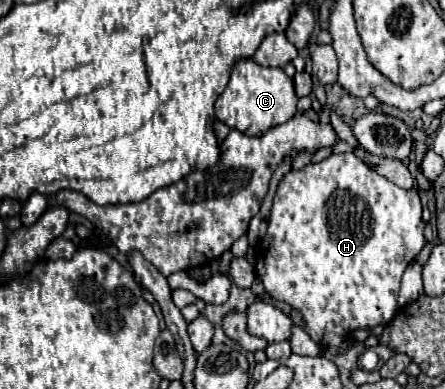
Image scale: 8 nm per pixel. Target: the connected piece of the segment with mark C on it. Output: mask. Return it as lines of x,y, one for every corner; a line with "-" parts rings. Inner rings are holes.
251,57
237,59
231,67
229,85
215,103
217,119
227,123
231,129
239,129
247,135
261,135
267,127
275,123
285,123
297,111
297,95
293,89
293,79
285,75
281,67
263,67

